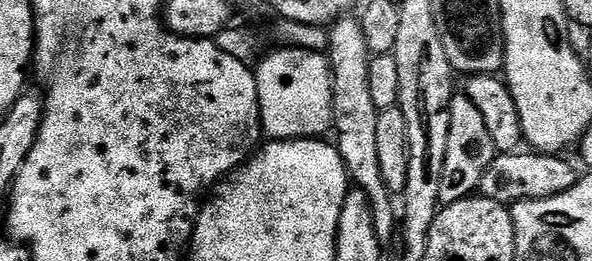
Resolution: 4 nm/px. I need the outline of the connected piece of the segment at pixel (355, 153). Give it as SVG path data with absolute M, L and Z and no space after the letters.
M344 17L330 24L329 62L331 65L331 88L333 89L333 131L339 136L333 139L341 153L341 161L347 166L348 180L354 190L369 197L369 209L373 213L373 230L380 245L387 245L397 235L397 203L387 190L381 177L381 165L377 162L377 117L379 111L369 94L369 65L371 60L361 33L358 18Z

